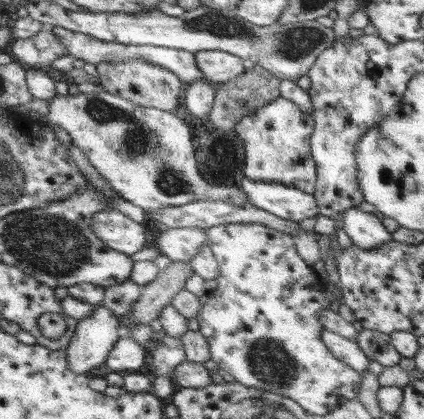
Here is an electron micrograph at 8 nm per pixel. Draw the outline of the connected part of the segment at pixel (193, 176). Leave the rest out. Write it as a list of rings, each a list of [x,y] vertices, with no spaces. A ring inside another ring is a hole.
[[[105,91],[97,94],[81,93],[65,97],[57,94],[50,101],[49,122],[64,128],[90,160],[90,163],[112,184],[112,187],[125,199],[151,213],[168,207],[181,207],[196,201],[228,201],[235,205],[246,205],[254,201],[241,185],[220,186],[210,182],[200,168],[194,129],[179,115],[157,109],[143,107],[123,97]]]

